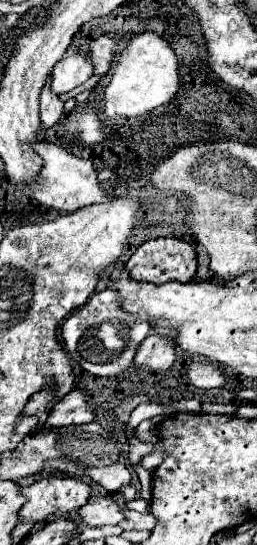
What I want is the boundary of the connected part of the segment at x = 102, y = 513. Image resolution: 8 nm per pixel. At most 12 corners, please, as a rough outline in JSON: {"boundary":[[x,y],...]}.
{"boundary":[[89,497],[79,509],[89,527],[119,525],[125,515],[113,499]]}

